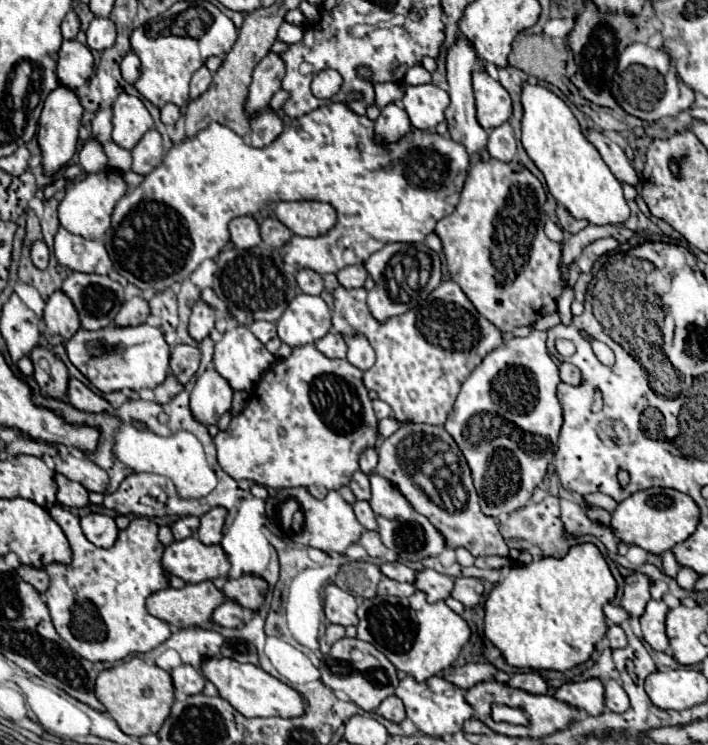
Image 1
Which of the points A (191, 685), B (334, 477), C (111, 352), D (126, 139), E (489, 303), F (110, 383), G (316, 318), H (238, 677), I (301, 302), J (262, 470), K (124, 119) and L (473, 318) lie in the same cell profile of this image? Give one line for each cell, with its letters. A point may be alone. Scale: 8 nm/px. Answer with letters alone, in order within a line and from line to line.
A
B J
C F
D K
E
G I
H
L

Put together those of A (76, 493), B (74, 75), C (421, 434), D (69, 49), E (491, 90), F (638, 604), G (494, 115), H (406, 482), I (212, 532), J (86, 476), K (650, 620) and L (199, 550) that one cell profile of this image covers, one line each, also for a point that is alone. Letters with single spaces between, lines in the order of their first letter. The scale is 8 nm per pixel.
A
B D
C H
E G
F
I
J
K
L

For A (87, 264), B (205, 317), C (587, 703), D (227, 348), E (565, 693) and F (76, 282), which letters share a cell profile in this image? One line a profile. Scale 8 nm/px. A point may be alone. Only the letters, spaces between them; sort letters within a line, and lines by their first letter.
A
B
C E
D
F

